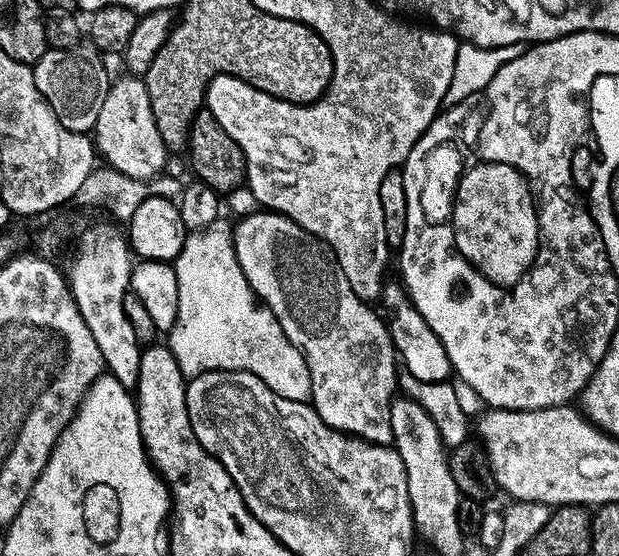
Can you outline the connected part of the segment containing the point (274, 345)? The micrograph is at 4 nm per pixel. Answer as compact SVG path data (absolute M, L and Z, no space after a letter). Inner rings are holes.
M218 220L206 230L190 233L181 254L175 259L175 269L179 284L179 312L175 316L175 324L167 331L167 345L186 379L212 370L246 370L259 376L267 388L287 400L309 402L312 399L313 385L307 360L302 356L301 349L287 340L279 320L268 306L259 301L249 286L247 276L243 274L243 268L239 268L239 260L235 256L231 226L224 220Z

